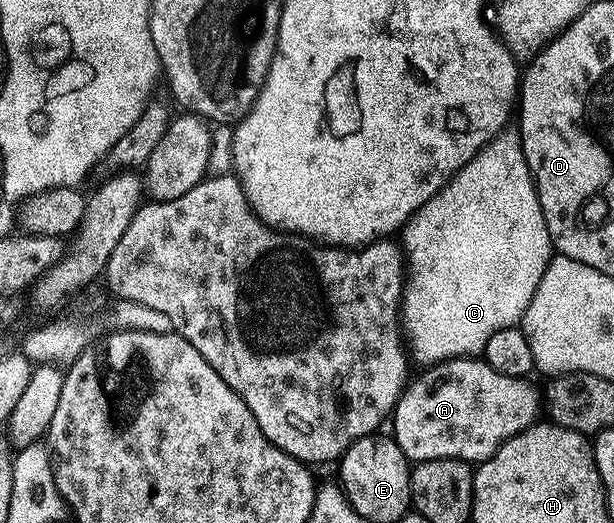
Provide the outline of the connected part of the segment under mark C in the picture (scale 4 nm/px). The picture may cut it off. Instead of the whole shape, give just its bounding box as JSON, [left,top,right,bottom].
[407,128,555,367]

